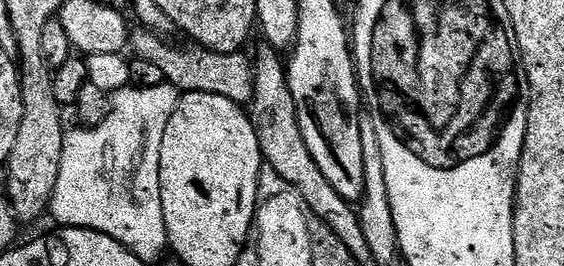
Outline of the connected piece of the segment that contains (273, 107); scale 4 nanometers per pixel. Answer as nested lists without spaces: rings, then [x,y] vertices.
[[[263,47],[263,50],[253,57],[255,74],[253,95],[249,102],[249,116],[264,162],[287,184],[284,186],[297,191],[304,206],[312,214],[320,216],[327,222],[347,249],[362,250],[364,241],[359,228],[358,212],[353,207],[351,210],[352,202],[348,198],[337,195],[337,191],[333,191],[329,179],[325,179],[325,174],[321,172],[321,167],[317,167],[313,155],[309,155],[309,147],[305,147],[305,139],[301,139],[301,127],[297,123],[297,107],[287,86],[287,70],[281,57],[279,61],[279,57],[280,54],[270,47]]]

